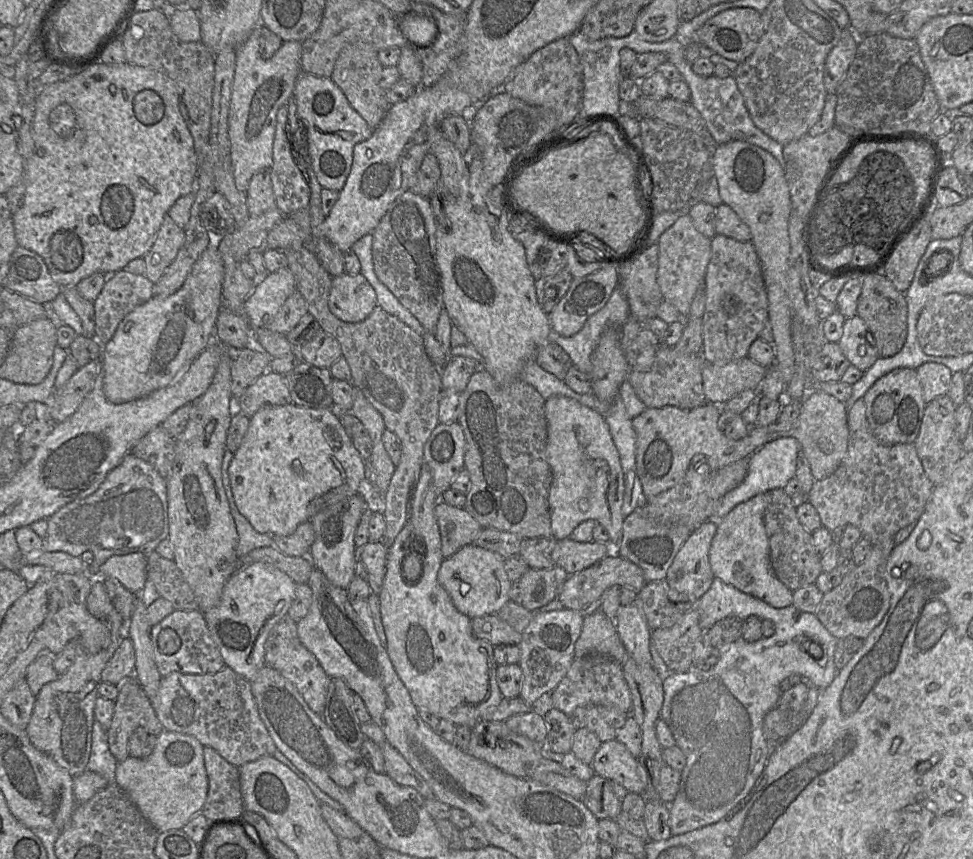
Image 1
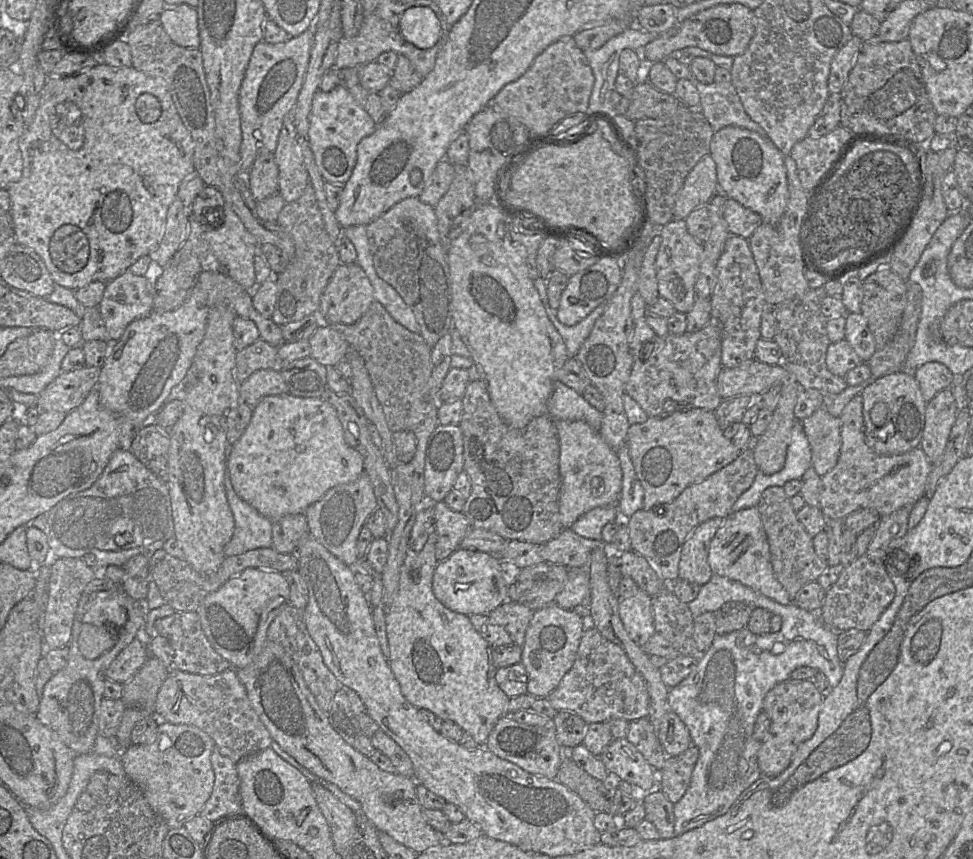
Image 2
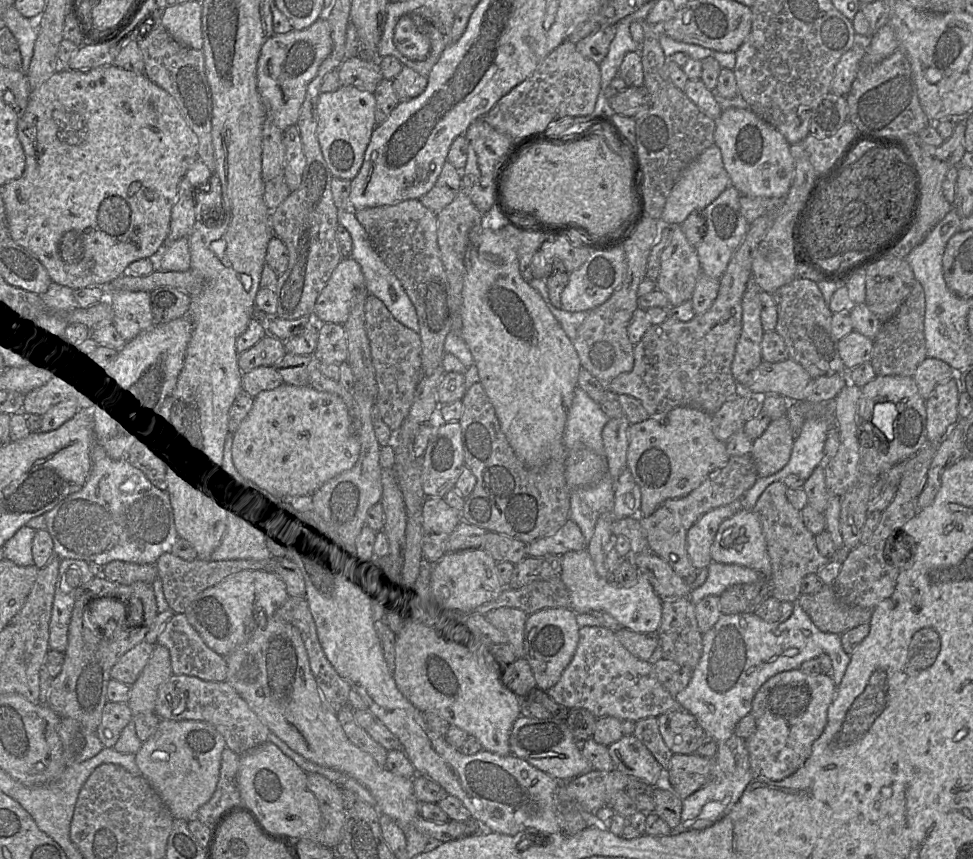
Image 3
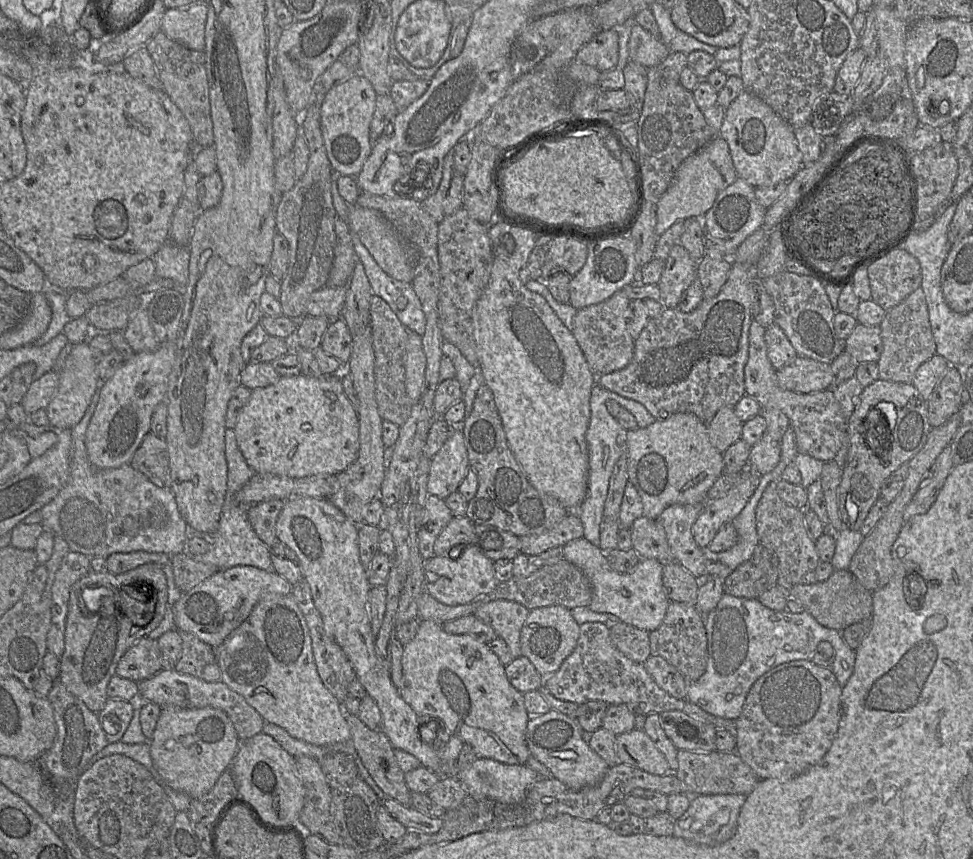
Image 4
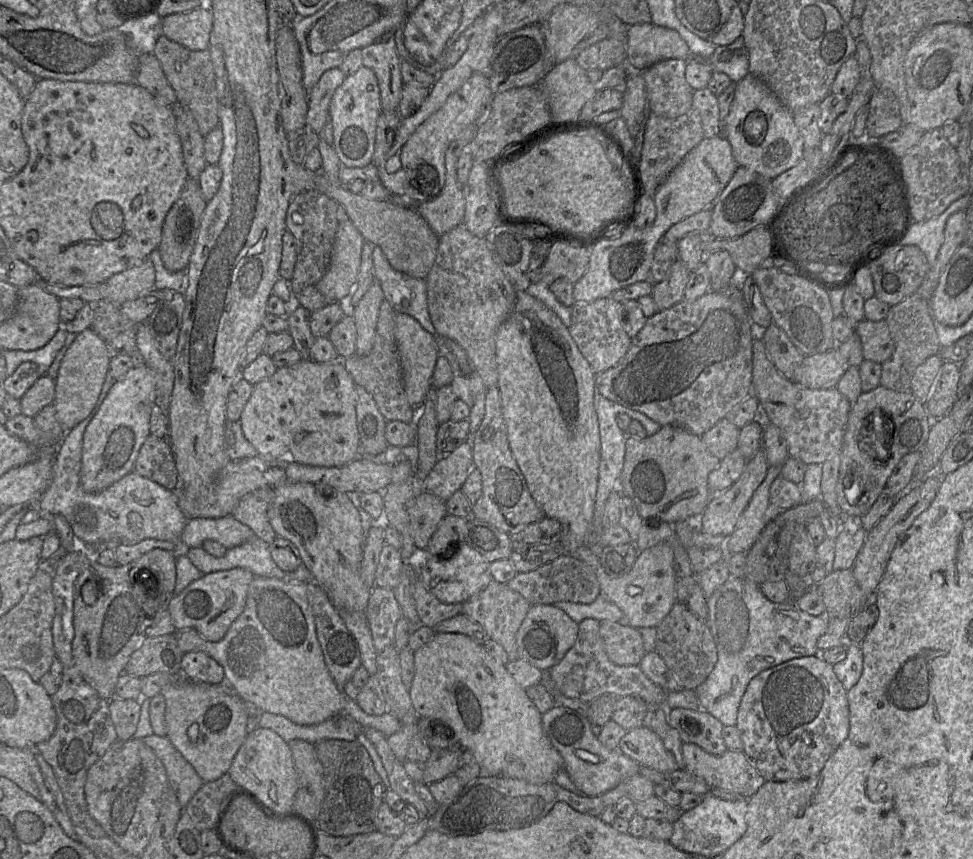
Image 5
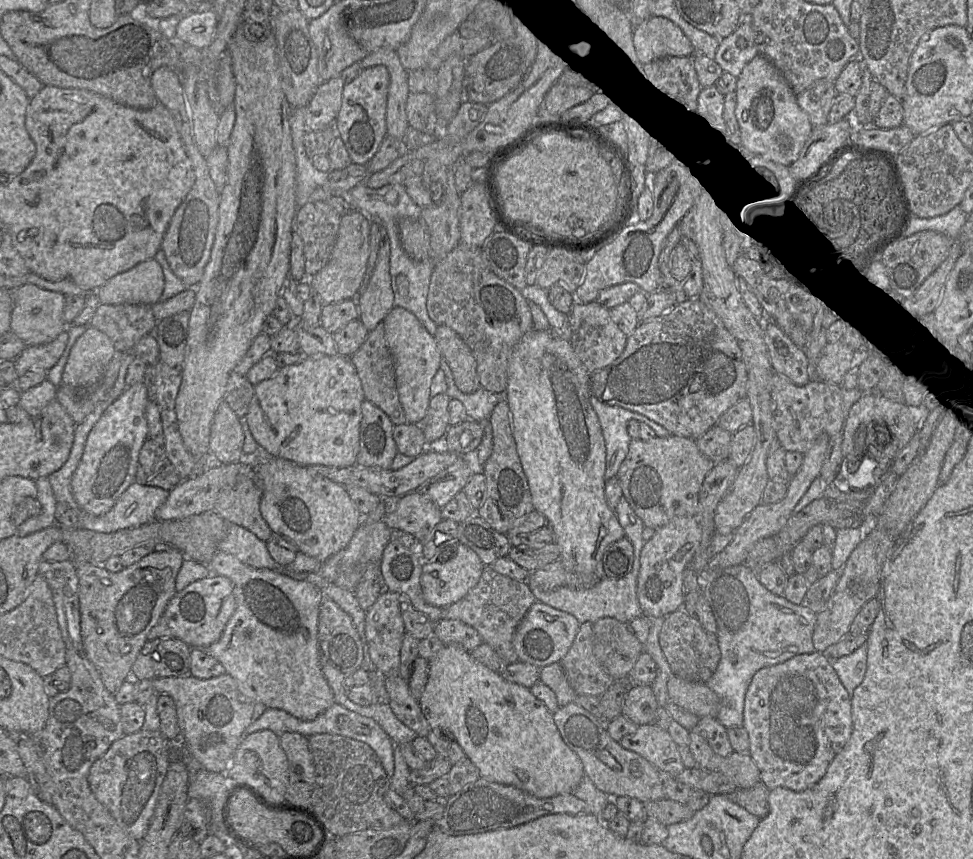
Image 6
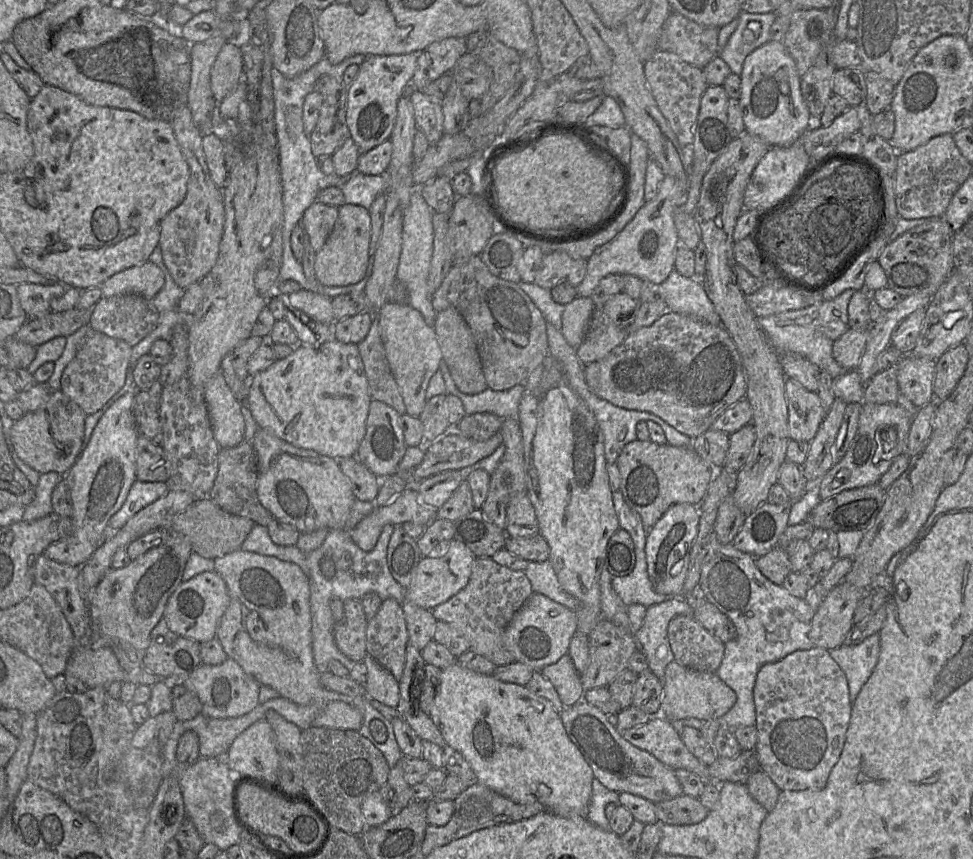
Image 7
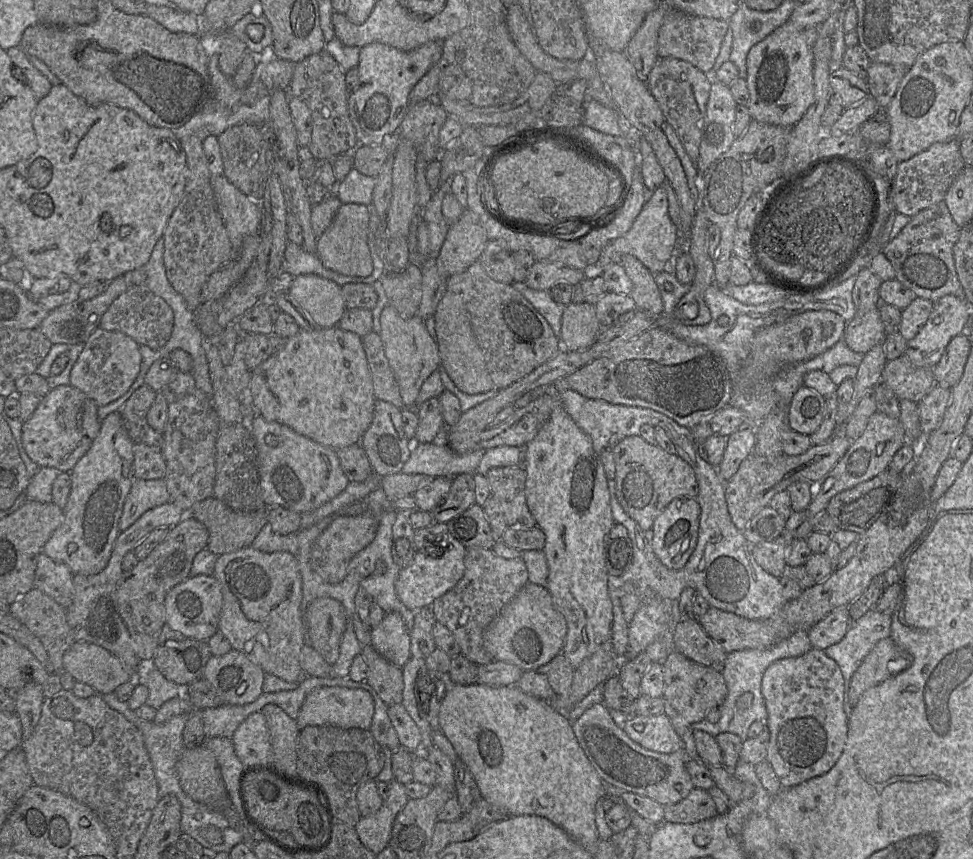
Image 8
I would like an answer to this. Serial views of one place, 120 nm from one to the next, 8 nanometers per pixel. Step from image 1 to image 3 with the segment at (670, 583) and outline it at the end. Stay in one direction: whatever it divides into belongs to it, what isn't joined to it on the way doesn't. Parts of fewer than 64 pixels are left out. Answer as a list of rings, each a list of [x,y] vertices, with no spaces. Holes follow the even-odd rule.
[[[737,500],[703,514],[688,530],[687,554],[695,569],[707,568],[712,562],[711,546],[720,524],[742,509]]]

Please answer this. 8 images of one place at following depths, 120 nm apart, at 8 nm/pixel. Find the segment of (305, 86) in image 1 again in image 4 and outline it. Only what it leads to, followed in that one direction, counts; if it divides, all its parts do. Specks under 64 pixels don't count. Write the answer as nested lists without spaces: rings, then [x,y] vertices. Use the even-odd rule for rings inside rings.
[[[359,72],[332,87],[320,110],[321,132],[331,166],[337,175],[356,177],[369,157],[373,142],[370,124],[376,107],[377,93],[369,80]]]

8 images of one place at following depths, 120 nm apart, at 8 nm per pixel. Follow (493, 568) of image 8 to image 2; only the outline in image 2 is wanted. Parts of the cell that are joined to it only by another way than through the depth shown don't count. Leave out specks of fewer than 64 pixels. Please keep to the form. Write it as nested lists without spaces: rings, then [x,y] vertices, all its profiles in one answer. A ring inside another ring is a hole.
[[[506,601],[488,614],[491,623],[503,627],[511,636],[513,644],[520,647],[535,611],[522,603]]]

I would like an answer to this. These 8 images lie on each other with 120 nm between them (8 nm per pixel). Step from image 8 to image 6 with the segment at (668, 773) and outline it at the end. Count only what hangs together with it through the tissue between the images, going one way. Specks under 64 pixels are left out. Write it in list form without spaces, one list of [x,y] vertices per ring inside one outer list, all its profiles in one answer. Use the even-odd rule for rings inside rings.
[[[574,702],[553,713],[554,722],[566,745],[581,759],[584,773],[600,791],[636,798],[644,804],[665,798],[663,774],[641,755],[627,750],[607,732],[606,722]]]

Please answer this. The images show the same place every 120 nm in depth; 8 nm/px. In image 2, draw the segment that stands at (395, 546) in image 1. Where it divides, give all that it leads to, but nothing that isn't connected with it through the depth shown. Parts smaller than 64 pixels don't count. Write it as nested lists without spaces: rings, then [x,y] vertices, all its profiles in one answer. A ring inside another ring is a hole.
[[[425,495],[424,504],[417,512],[415,523],[411,530],[407,555],[401,567],[398,593],[386,612],[386,631],[390,650],[389,663],[396,679],[400,684],[403,695],[411,704],[418,709],[428,709],[443,720],[449,720],[458,724],[464,732],[467,732],[473,737],[479,747],[484,747],[487,742],[487,738],[497,721],[502,716],[507,714],[507,706],[511,698],[509,698],[497,684],[496,672],[498,667],[493,661],[494,648],[475,630],[469,616],[448,609],[435,597],[433,593],[433,576],[439,563],[435,555],[436,528],[433,510],[433,504],[435,503],[436,502],[426,499]]]

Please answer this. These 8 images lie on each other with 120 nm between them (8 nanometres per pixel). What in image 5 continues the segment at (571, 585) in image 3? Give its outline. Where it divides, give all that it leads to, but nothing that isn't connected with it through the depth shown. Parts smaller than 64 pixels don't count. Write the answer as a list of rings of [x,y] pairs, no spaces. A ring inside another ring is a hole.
[[[659,543],[639,551],[630,571],[620,577],[611,577],[604,570],[600,557],[593,553],[589,545],[583,545],[569,553],[588,564],[596,574],[600,593],[604,598],[617,605],[624,614],[627,623],[635,628],[657,627],[677,603],[675,583],[677,575],[674,570],[674,549],[670,543]],[[634,585],[639,592],[630,596],[627,587]]]

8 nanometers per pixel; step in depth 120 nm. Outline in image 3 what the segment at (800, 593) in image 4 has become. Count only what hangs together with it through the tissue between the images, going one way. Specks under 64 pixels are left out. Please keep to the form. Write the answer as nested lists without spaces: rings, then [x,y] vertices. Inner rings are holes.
[[[823,585],[820,591],[813,594],[801,594],[797,603],[819,630],[836,634],[869,623],[873,610],[842,604],[832,585]]]

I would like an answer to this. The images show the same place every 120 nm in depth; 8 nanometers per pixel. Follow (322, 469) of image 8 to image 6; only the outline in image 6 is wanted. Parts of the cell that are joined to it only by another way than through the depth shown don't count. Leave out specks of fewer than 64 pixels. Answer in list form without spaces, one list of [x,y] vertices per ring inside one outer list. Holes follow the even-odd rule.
[[[273,458],[253,468],[263,481],[261,514],[273,533],[288,537],[298,551],[321,563],[349,544],[364,517],[344,485],[311,475],[306,466],[284,458]]]

